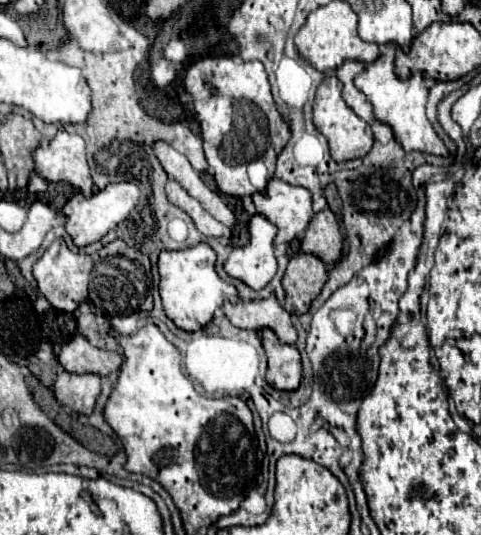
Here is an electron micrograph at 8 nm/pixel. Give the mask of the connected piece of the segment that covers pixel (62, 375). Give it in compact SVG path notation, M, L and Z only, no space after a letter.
M59 371L53 393L57 401L75 413L89 415L93 411L95 399L101 393L101 379L97 375L73 375L67 371Z

